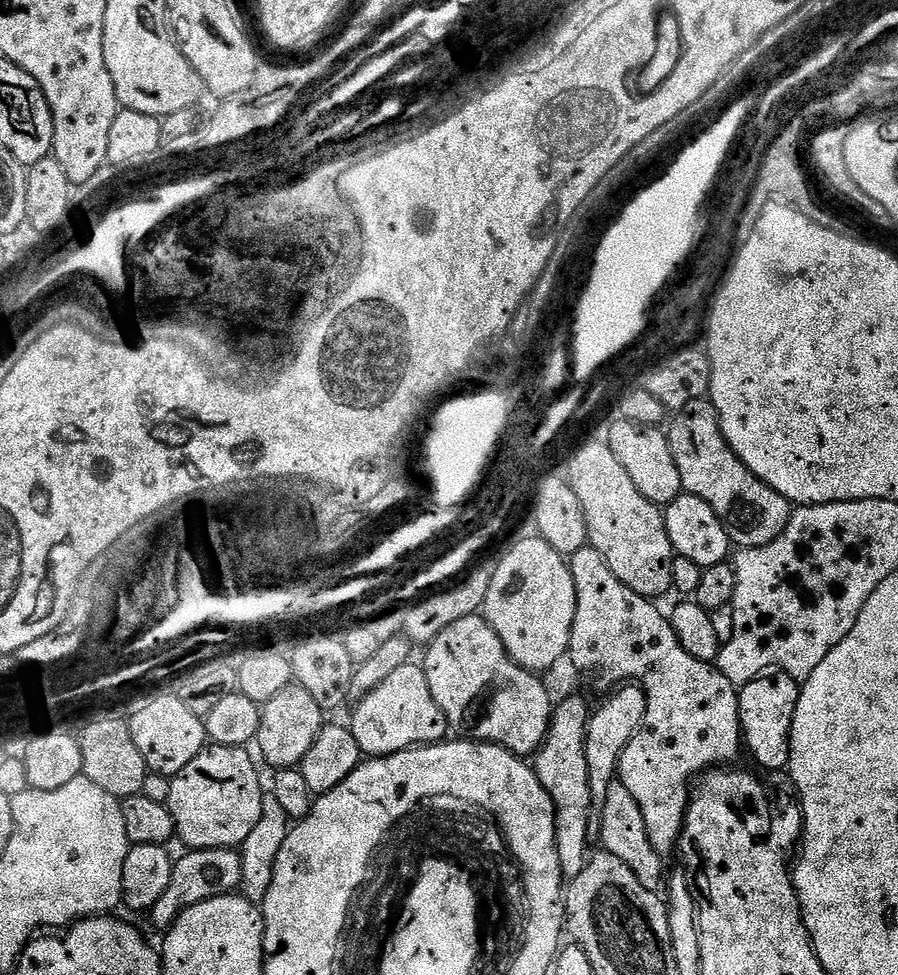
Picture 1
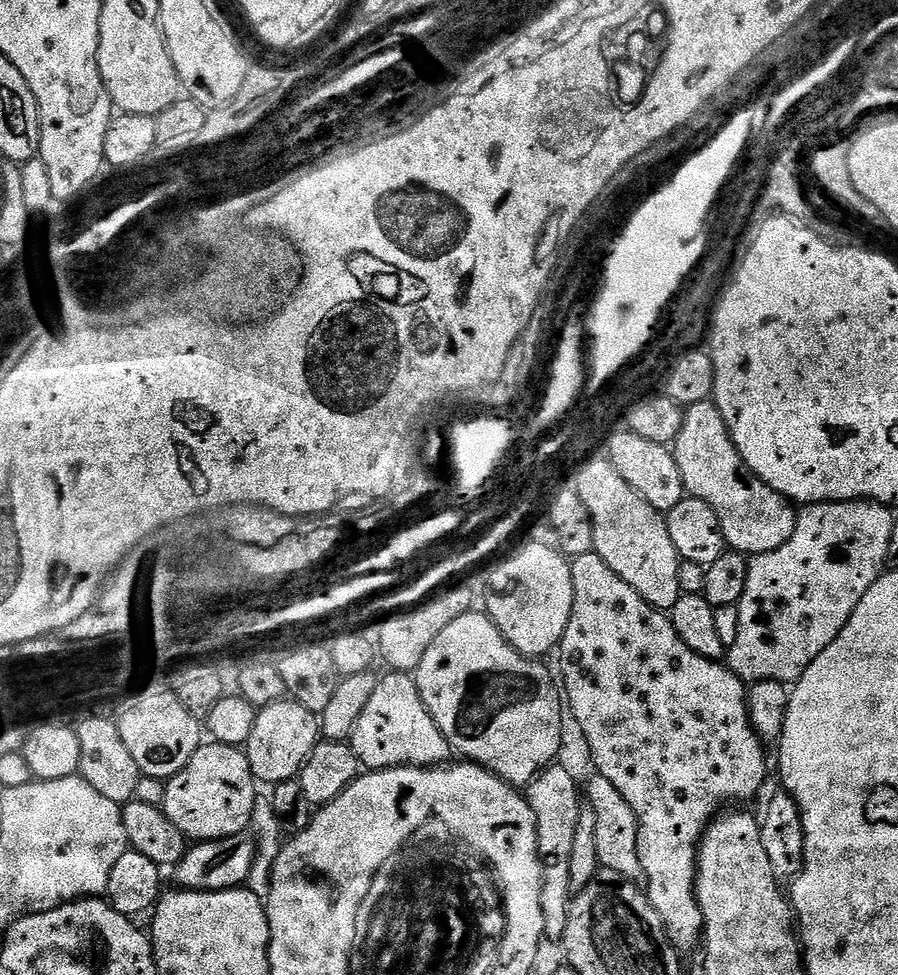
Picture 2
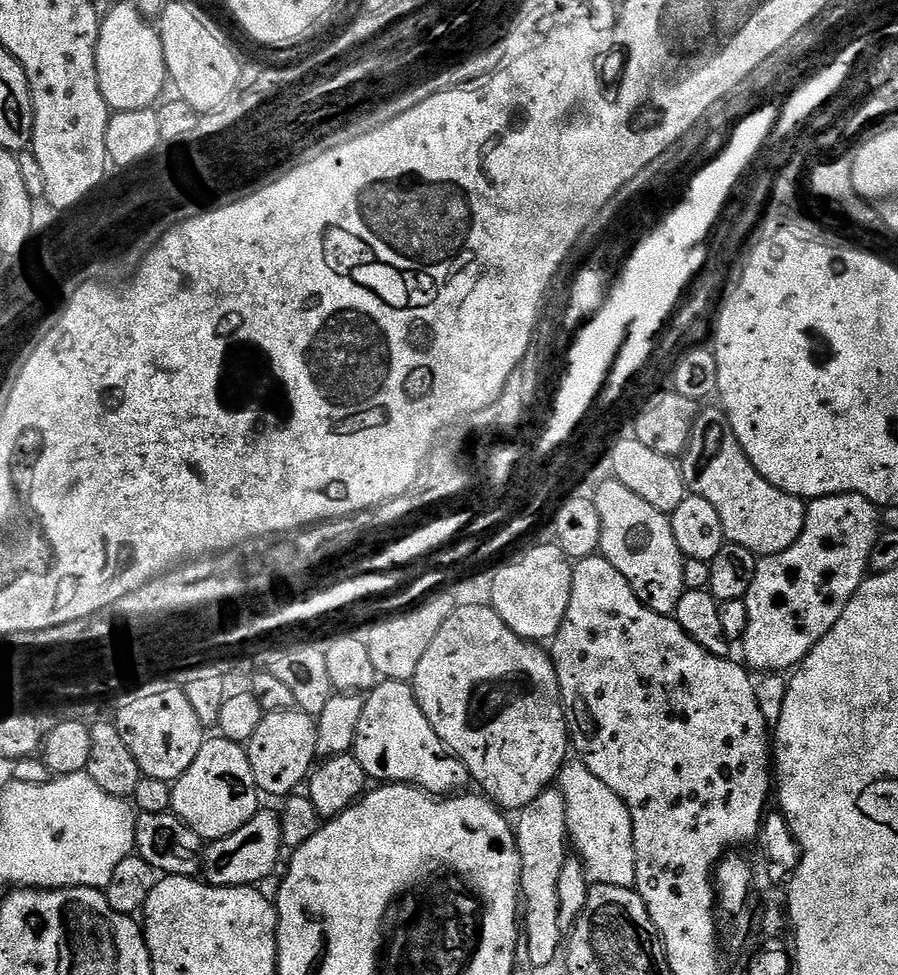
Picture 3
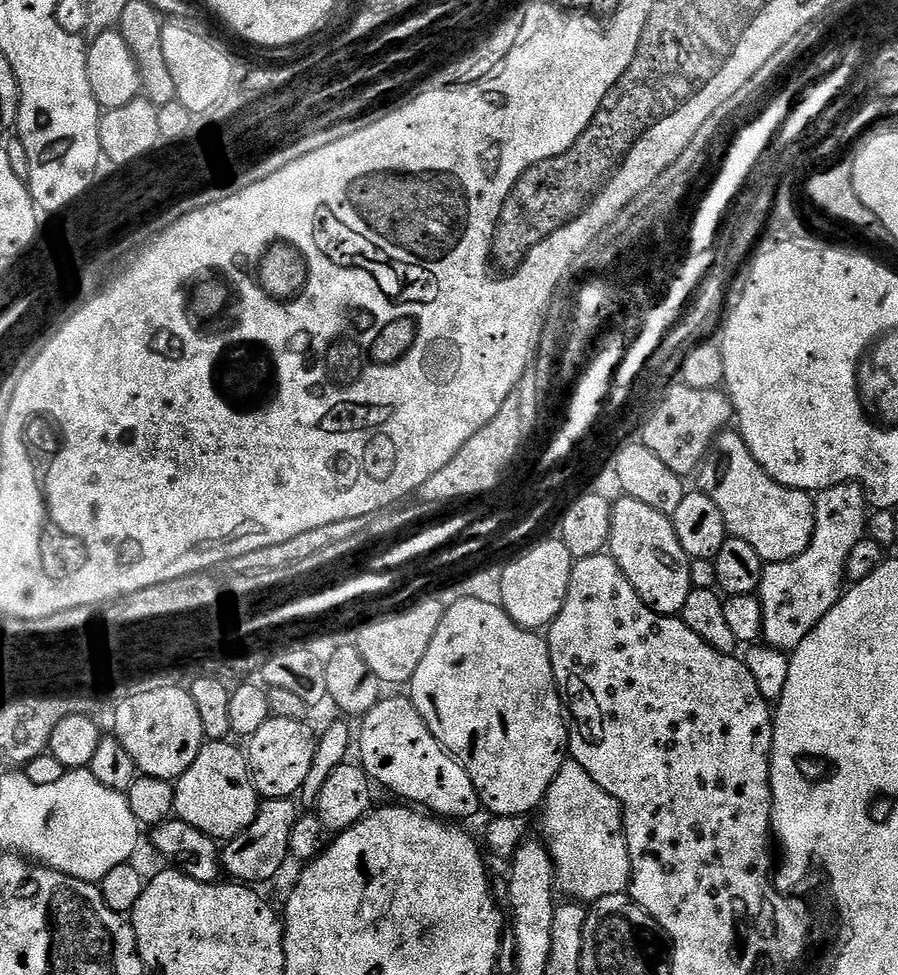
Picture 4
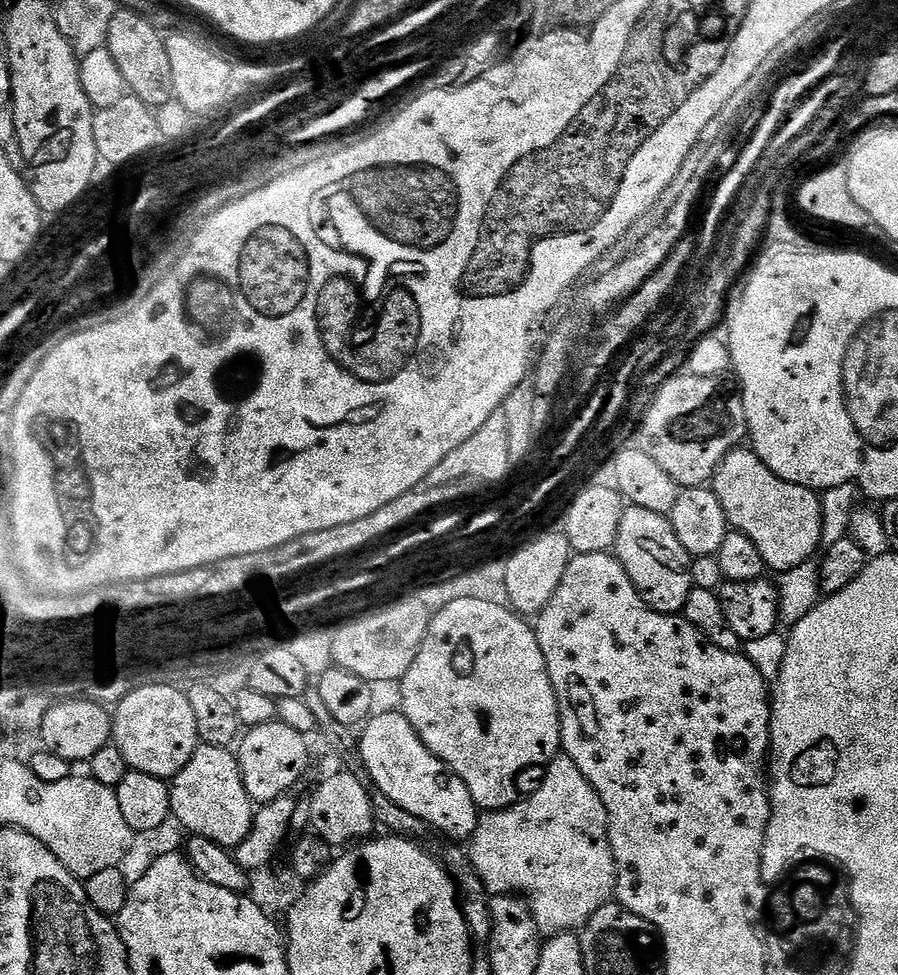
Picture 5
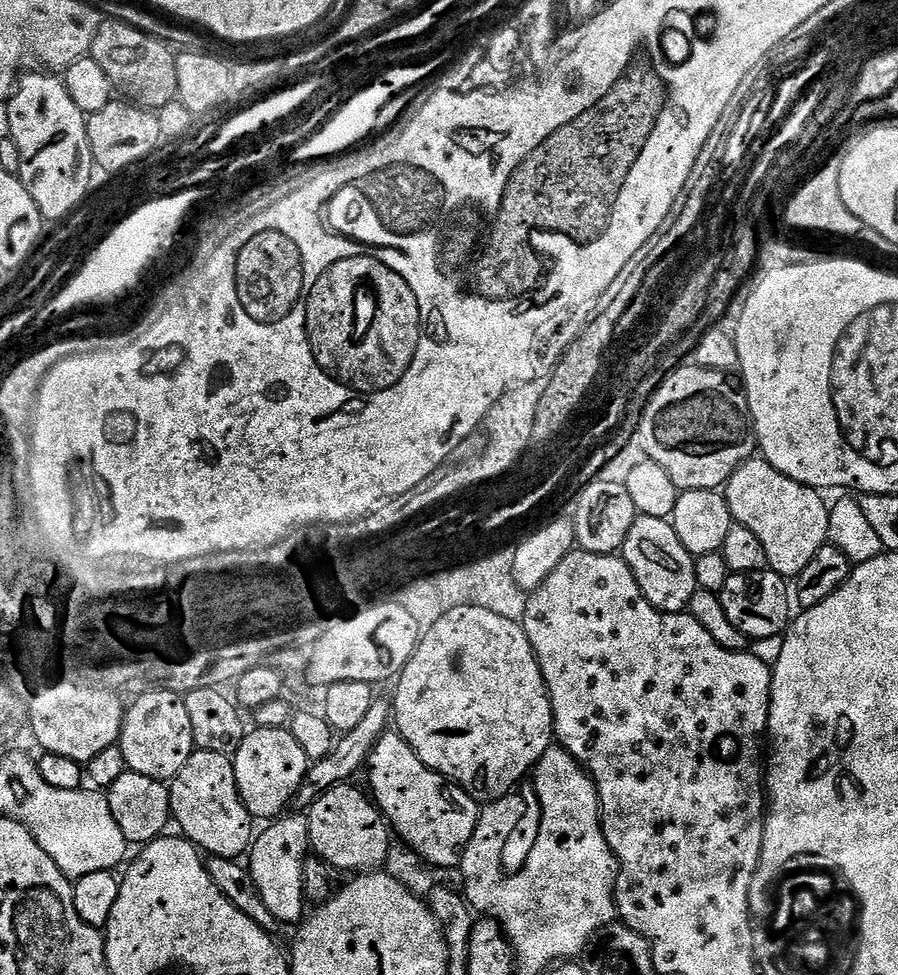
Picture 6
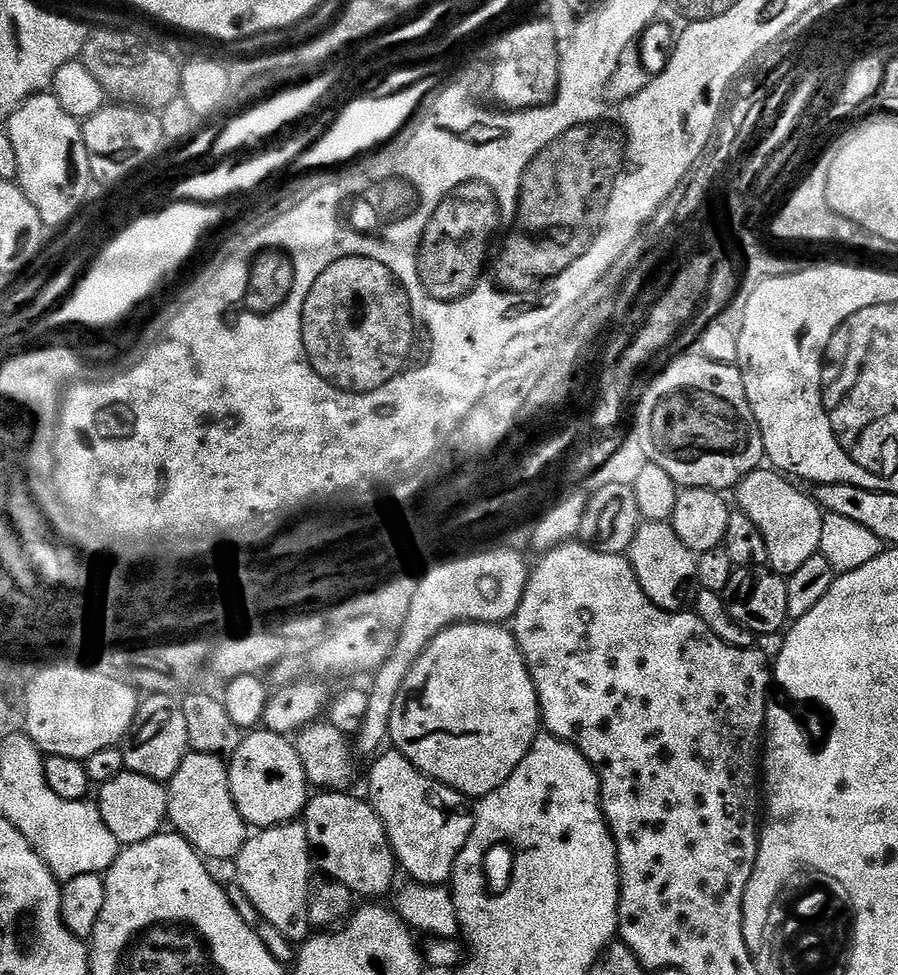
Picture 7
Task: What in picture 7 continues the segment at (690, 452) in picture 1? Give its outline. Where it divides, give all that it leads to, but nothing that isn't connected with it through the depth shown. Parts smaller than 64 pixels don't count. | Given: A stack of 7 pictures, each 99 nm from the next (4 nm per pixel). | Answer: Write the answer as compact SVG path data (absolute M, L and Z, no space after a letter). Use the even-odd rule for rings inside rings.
M761 466L753 470L752 473L743 480L741 484L737 484L734 489L734 495L736 495L736 504L735 507L739 509L739 511L744 512L750 518L750 522L754 522L754 526L758 526L758 530L762 530L762 538L766 538L766 550L768 551L768 564L771 569L775 571L778 575L783 576L785 578L790 577L794 574L794 570L799 570L802 566L802 562L806 562L814 555L817 555L820 550L820 543L822 542L822 522L824 521L824 517L826 515L823 508L820 507L820 504L816 501L815 495L803 492L800 488L801 485L799 483L793 482L787 475L781 474L771 467Z

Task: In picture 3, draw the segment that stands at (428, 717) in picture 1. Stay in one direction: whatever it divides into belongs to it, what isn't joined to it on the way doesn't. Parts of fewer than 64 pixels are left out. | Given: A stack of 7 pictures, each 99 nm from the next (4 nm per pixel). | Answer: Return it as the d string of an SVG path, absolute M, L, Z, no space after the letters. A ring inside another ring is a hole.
M381 679L363 699L354 755L373 781L412 784L441 798L467 789L464 787L470 784L470 777L466 766L445 746L442 738L434 734L434 726L430 726L426 714L422 714L411 683Z

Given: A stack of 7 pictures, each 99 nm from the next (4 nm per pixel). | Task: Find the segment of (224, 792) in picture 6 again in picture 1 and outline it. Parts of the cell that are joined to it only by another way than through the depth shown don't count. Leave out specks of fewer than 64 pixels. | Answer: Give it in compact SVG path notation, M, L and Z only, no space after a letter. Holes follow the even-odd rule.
M205 746L177 776L171 777L168 809L174 818L176 836L184 839L189 849L239 849L257 825L266 788L260 785L257 761L254 756L252 761L248 751L247 747Z

